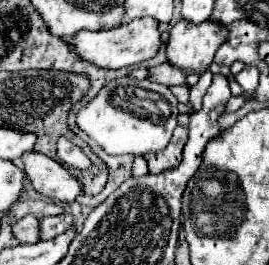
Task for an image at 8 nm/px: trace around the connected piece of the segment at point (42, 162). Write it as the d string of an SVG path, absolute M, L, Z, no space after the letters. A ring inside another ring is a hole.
M35 151L23 153L21 161L23 173L37 193L65 203L75 201L75 197L83 193L81 181L71 177L69 171L59 161Z

